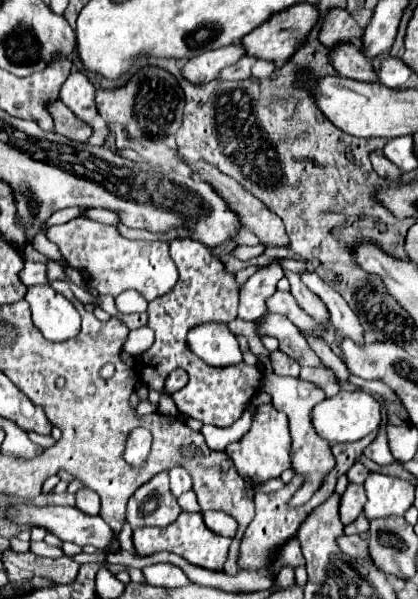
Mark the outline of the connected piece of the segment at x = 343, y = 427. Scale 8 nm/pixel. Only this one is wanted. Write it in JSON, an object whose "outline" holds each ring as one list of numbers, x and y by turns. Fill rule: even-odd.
{"outline":[[339,392,333,398,325,398,313,408,313,426,319,436,329,440,331,444,335,442,357,442,365,438,367,434,375,432,383,420,381,404,375,396,367,392]]}

